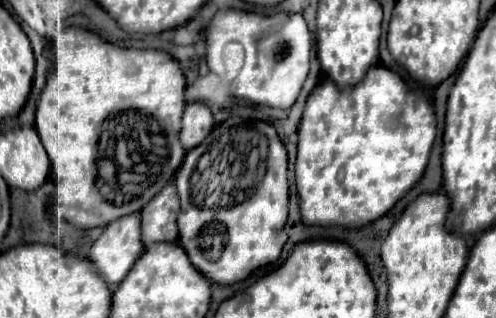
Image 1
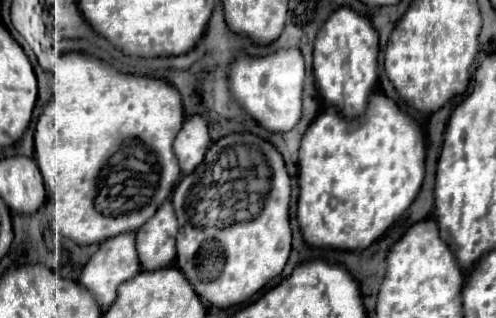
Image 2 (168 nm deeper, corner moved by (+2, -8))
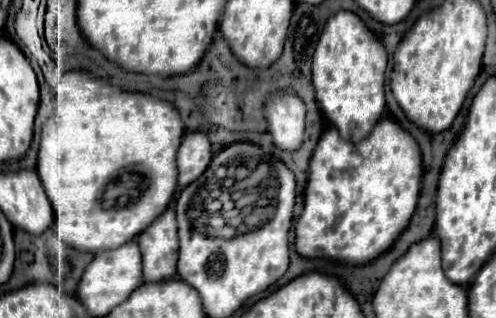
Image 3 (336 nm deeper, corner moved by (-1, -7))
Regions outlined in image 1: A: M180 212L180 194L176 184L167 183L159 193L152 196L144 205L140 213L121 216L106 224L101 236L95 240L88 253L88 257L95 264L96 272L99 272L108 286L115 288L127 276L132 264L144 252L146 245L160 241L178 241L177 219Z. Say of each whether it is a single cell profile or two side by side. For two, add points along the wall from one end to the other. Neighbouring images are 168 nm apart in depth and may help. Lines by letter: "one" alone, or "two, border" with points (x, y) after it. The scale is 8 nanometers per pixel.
A: two, border (140, 213), (141, 239), (145, 245)

